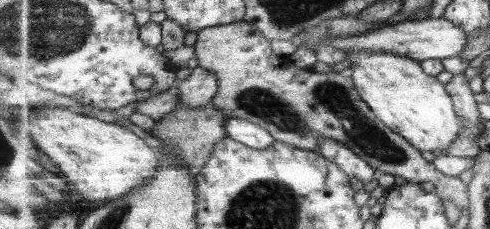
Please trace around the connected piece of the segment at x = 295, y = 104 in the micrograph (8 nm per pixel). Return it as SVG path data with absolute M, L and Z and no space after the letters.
M245 20L199 32L193 47L197 65L219 78L218 93L212 103L226 117L260 125L277 141L301 149L317 152L321 140L336 139L364 157L379 174L400 177L411 184L431 181L439 197L469 211L467 183L444 175L419 149L385 125L361 98L355 81L346 72L315 73L295 67L288 57L281 58L270 51L268 38Z

